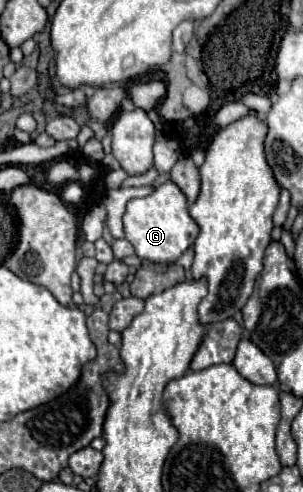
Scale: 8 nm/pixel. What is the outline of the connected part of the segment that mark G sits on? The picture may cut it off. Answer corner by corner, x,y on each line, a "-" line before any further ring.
172,181
162,183
150,195
132,199
124,213
124,231
126,239
134,245
140,259
150,259
154,263
176,261
198,237
200,227
188,213
186,195

